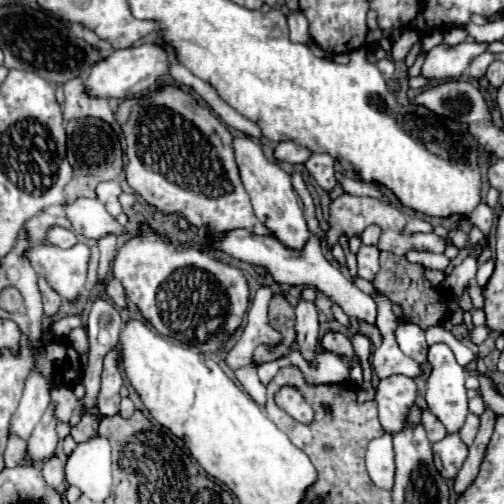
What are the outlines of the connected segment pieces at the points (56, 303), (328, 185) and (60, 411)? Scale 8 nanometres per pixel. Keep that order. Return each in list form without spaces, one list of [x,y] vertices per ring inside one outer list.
[[[44,277],[38,279],[38,287],[42,293],[42,303],[44,303],[44,315],[54,315],[62,303],[62,297],[48,285],[48,281]]]
[[[312,153],[312,157],[306,161],[306,169],[324,191],[332,191],[336,187],[334,159],[328,153]]]
[[[56,385],[52,389],[52,403],[54,403],[54,417],[58,419],[58,423],[68,423],[70,413],[76,407],[72,389],[66,385]]]

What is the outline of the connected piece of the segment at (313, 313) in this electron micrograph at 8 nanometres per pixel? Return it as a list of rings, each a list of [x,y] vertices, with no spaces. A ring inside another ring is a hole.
[[[304,287],[296,305],[296,341],[298,349],[314,361],[314,353],[320,345],[320,331],[318,331],[318,311],[316,311],[316,289]]]

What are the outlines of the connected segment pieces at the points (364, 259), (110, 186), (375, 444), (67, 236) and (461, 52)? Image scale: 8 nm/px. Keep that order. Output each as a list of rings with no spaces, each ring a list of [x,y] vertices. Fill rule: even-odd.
[[[362,245],[356,253],[358,257],[358,277],[366,279],[366,281],[374,281],[376,273],[378,273],[378,247],[368,247]]]
[[[104,181],[96,187],[96,197],[106,205],[108,213],[110,215],[120,215],[122,213],[122,207],[118,203],[118,195],[122,193],[122,187],[118,181]]]
[[[384,433],[382,437],[376,437],[368,445],[366,453],[366,469],[370,479],[382,487],[392,489],[394,485],[394,451],[392,451],[392,435]]]
[[[52,227],[46,231],[46,241],[56,247],[72,247],[78,243],[78,237],[64,227]]]
[[[464,41],[458,45],[438,45],[434,47],[422,65],[422,77],[426,79],[446,79],[446,77],[458,77],[462,75],[470,61],[486,51],[486,43],[476,41]]]

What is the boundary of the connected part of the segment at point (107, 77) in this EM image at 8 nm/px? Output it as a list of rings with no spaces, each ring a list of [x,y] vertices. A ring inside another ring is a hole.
[[[138,45],[138,47],[128,47],[128,49],[118,49],[112,51],[108,57],[104,57],[100,63],[96,63],[86,77],[88,93],[96,97],[116,97],[116,99],[126,99],[126,97],[138,97],[152,87],[156,87],[158,79],[168,73],[168,49],[162,45]]]

